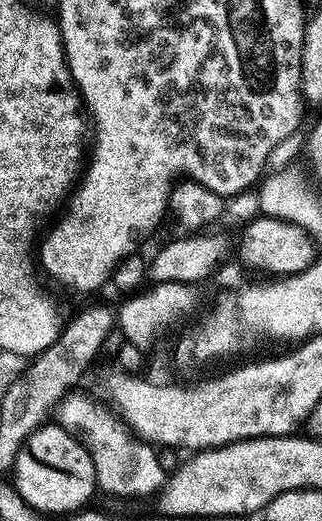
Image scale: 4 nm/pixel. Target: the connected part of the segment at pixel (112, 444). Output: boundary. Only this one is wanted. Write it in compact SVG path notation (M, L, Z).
M67 395L62 398L56 413L57 424L67 429L88 451L96 475L96 486L101 492L103 489L110 497L153 498L165 485L168 473L160 467L155 446L135 439L109 412L106 414L82 397Z

